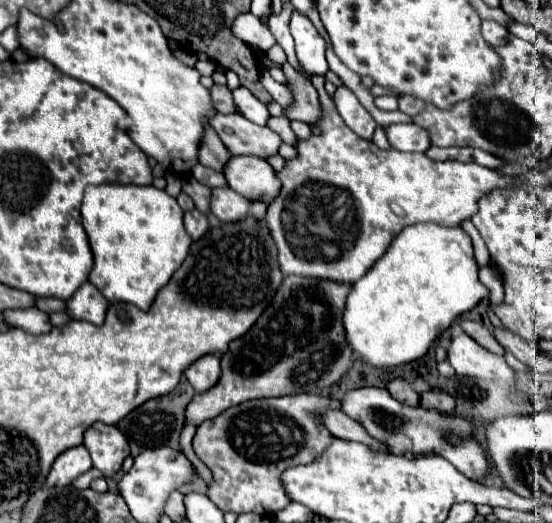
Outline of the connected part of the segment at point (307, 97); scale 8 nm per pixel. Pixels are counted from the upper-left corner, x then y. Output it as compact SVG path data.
M283 63L283 73L289 77L289 89L295 95L295 103L287 109L287 117L315 125L323 117L317 89L305 77L295 73L289 63Z

